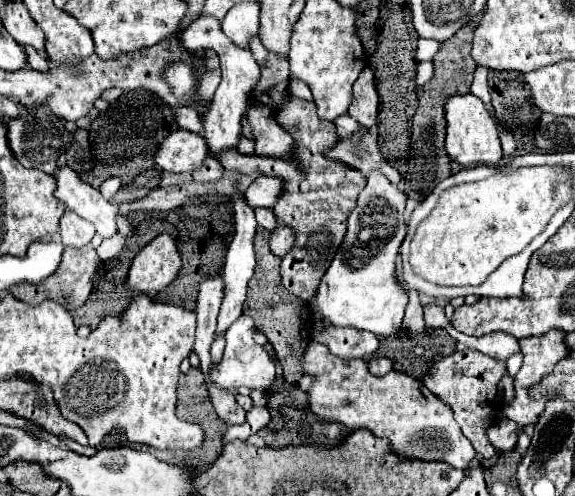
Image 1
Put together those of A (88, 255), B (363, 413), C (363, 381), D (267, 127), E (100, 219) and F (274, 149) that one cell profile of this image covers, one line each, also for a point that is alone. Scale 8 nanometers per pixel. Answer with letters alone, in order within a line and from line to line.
A
B C
D F
E

